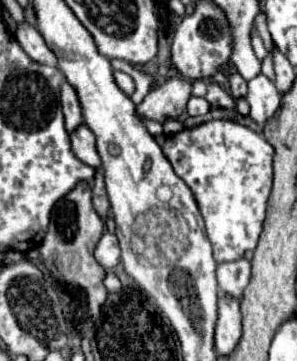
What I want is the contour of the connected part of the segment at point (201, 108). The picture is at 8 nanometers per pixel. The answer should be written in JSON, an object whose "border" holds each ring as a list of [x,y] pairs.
{"border":[[[191,98],[187,104],[187,112],[189,116],[199,116],[199,114],[207,114],[209,112],[209,102],[205,98]]]}

